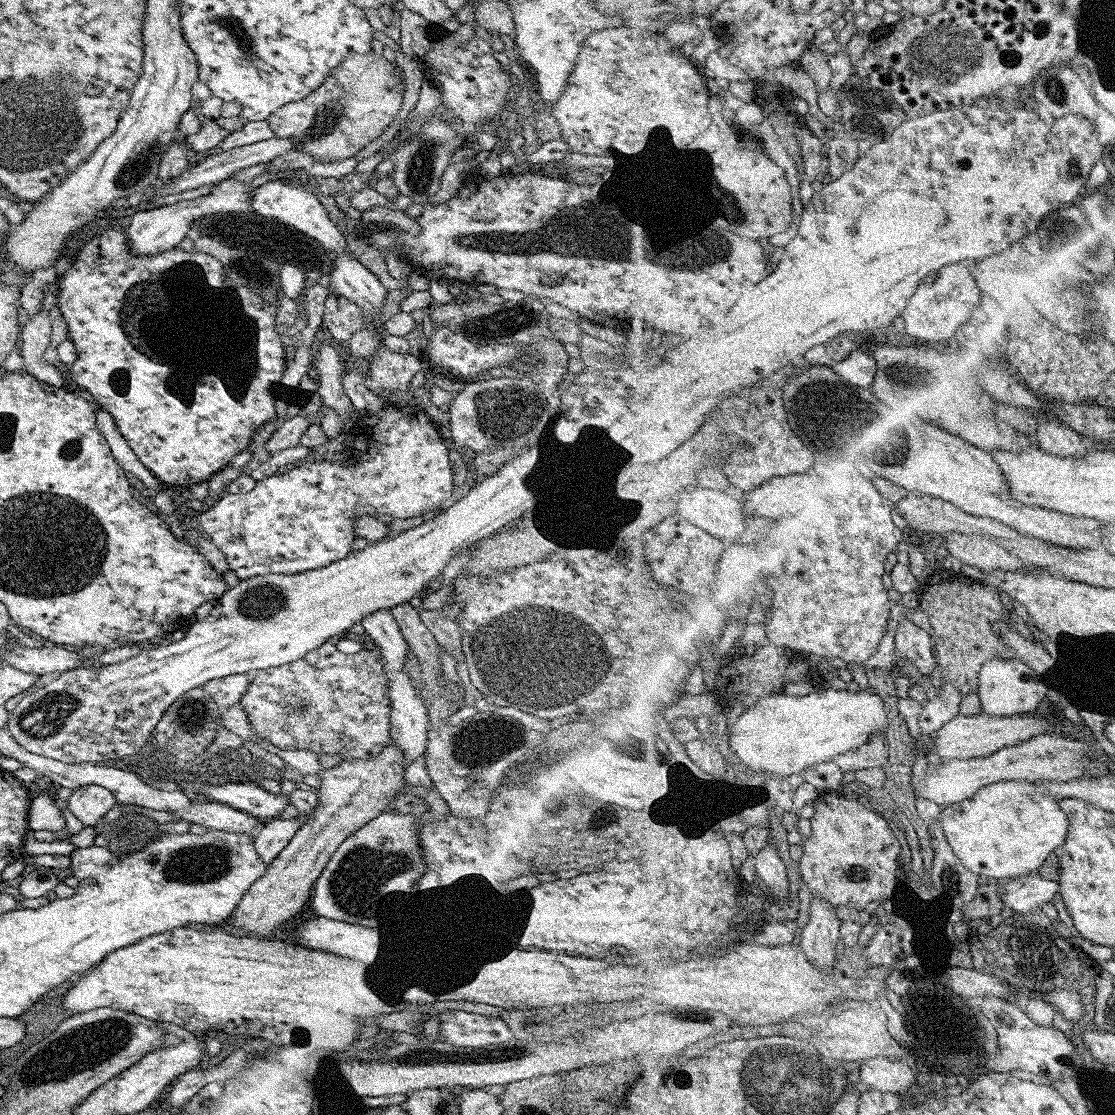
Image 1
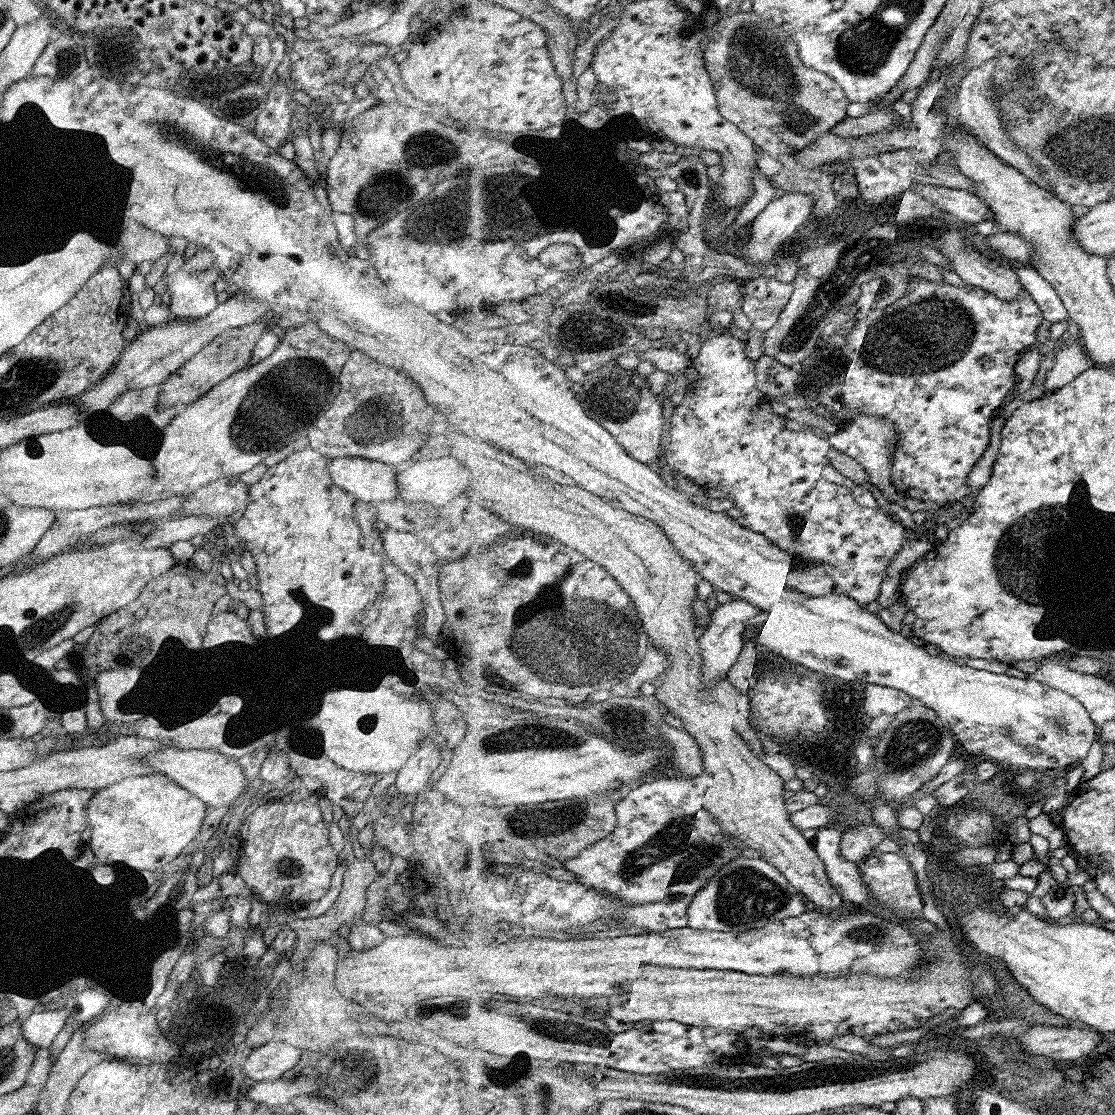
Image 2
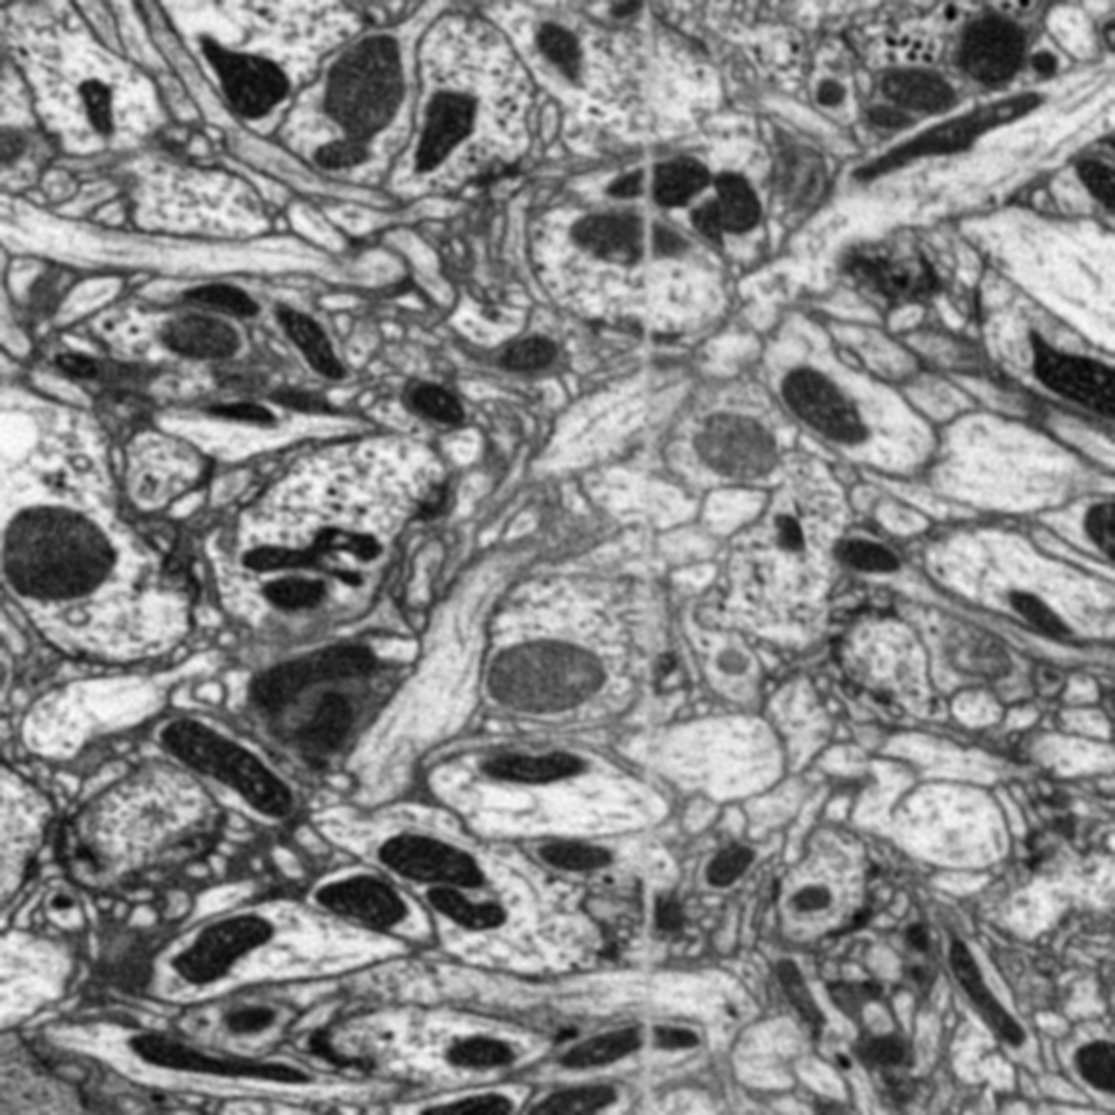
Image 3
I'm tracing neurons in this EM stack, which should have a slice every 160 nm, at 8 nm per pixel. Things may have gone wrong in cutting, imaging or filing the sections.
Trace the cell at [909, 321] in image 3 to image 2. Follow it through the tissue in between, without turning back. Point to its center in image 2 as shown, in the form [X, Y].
[191, 294]

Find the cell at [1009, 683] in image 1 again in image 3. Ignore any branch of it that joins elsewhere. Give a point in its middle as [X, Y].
[975, 710]

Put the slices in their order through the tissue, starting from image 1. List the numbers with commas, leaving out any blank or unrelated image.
1, 2, 3

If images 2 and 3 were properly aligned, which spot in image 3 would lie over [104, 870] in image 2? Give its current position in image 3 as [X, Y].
[1011, 875]

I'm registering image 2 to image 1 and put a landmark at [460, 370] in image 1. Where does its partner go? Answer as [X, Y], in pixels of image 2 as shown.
[653, 347]

